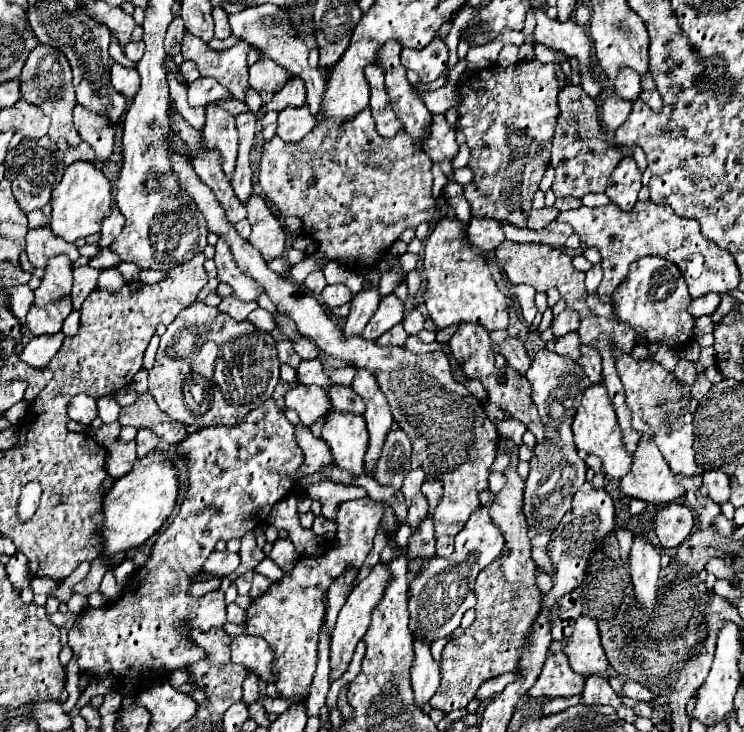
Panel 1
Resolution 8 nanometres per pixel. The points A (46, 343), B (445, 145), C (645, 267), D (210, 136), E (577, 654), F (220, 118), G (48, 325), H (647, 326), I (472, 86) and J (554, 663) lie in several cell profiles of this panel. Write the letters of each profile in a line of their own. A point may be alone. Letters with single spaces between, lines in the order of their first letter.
A
B
C H
D F
E
G
I
J

